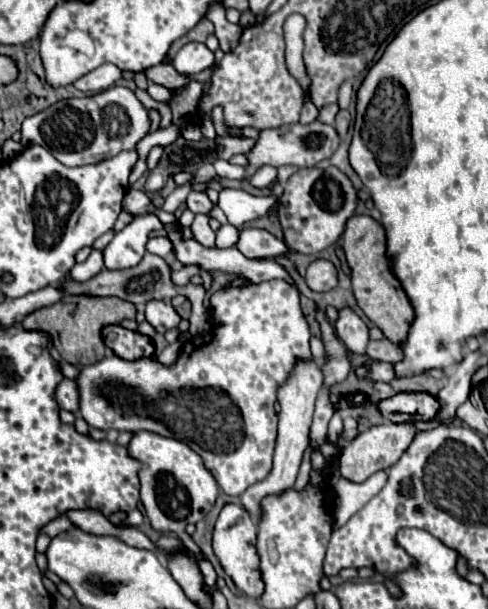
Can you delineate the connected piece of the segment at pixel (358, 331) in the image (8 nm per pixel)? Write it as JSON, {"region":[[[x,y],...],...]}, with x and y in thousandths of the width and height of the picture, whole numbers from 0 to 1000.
{"region":[[[701,507],[697,524],[689,527],[689,544],[721,580],[750,580],[750,570],[758,563],[758,544],[730,514],[721,514],[717,507]]]}

